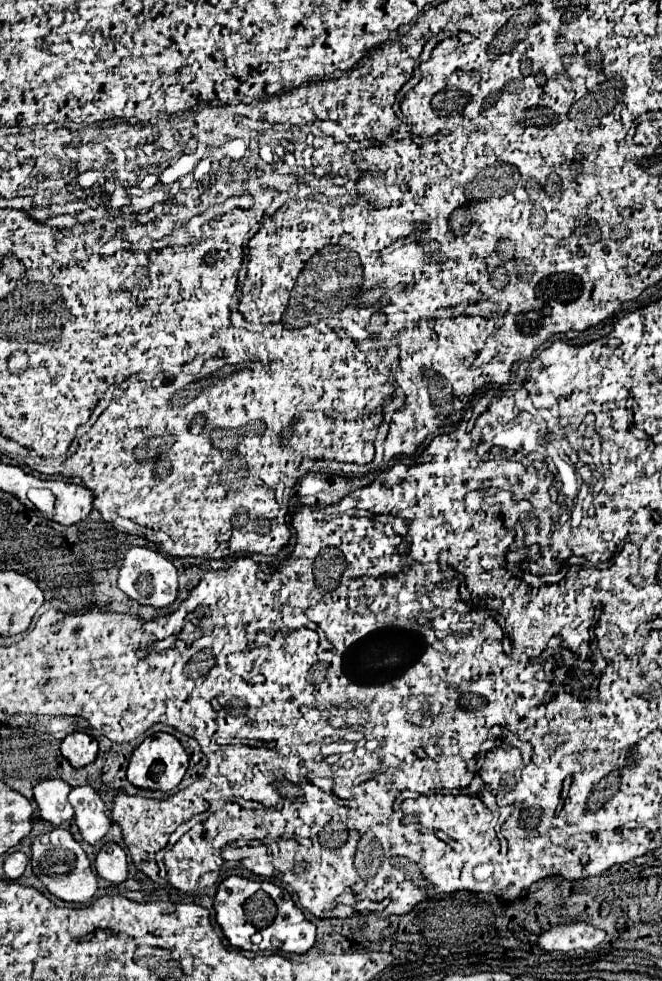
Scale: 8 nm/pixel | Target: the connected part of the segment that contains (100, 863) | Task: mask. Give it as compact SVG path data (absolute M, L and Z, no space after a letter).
M107 843L101 847L95 859L97 873L111 883L123 883L129 875L127 871L127 855L117 843Z

